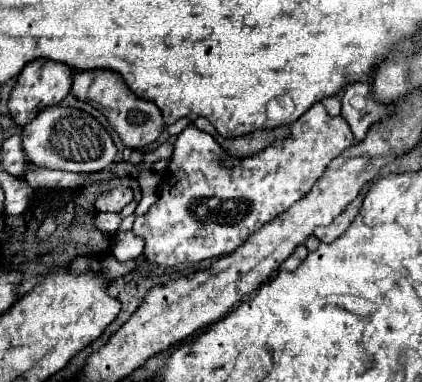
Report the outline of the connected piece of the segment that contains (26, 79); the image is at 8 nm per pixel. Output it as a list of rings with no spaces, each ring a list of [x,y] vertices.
[[[36,59],[32,63],[28,63],[20,75],[18,75],[18,81],[12,89],[12,95],[10,95],[10,101],[8,101],[8,109],[10,109],[10,115],[12,119],[16,121],[16,125],[26,125],[34,119],[34,115],[38,111],[42,111],[44,107],[50,107],[50,105],[58,105],[70,91],[70,85],[72,85],[72,75],[74,71],[64,65],[64,63],[58,63],[58,61],[50,61],[50,59]]]

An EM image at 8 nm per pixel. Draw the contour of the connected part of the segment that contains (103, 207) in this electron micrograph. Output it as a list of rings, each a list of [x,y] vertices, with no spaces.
[[[116,187],[116,189],[112,189],[112,191],[102,193],[102,195],[96,199],[94,207],[96,207],[96,211],[118,213],[118,211],[122,211],[122,207],[124,207],[126,203],[130,203],[132,199],[134,199],[134,191],[132,191],[130,187]]]

